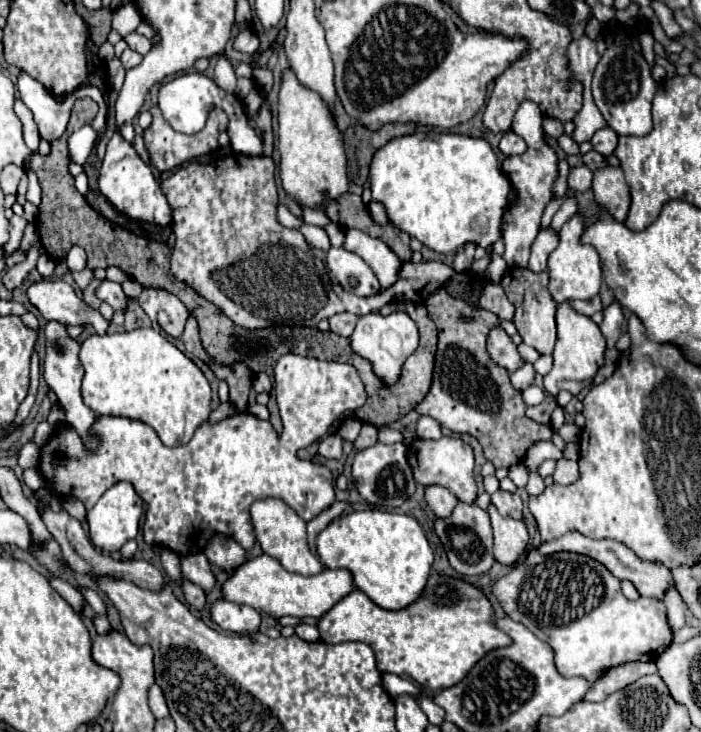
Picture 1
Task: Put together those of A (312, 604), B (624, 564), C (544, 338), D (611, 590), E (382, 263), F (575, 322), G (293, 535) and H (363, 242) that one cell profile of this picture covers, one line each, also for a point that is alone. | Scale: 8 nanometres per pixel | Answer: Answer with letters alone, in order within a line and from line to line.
A
B
C
D
E H
F
G

